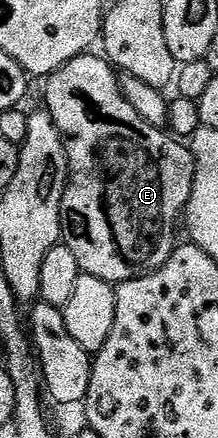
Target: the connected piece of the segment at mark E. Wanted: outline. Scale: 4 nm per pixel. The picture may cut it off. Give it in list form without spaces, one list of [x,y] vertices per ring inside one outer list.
[[[88,52],[69,60],[60,70],[55,70],[46,79],[47,102],[45,108],[53,116],[53,124],[57,124],[59,134],[63,137],[63,147],[67,149],[67,191],[63,197],[63,236],[62,241],[77,256],[77,264],[80,271],[89,276],[97,276],[101,280],[112,284],[128,282],[134,278],[144,278],[147,274],[154,274],[169,260],[177,245],[175,239],[175,225],[180,225],[184,217],[187,201],[191,195],[191,189],[195,183],[195,157],[191,154],[190,145],[184,144],[180,139],[172,136],[166,129],[145,124],[141,116],[137,116],[137,108],[125,100],[125,96],[119,87],[120,75],[116,67],[107,61],[106,57],[98,53]]]

